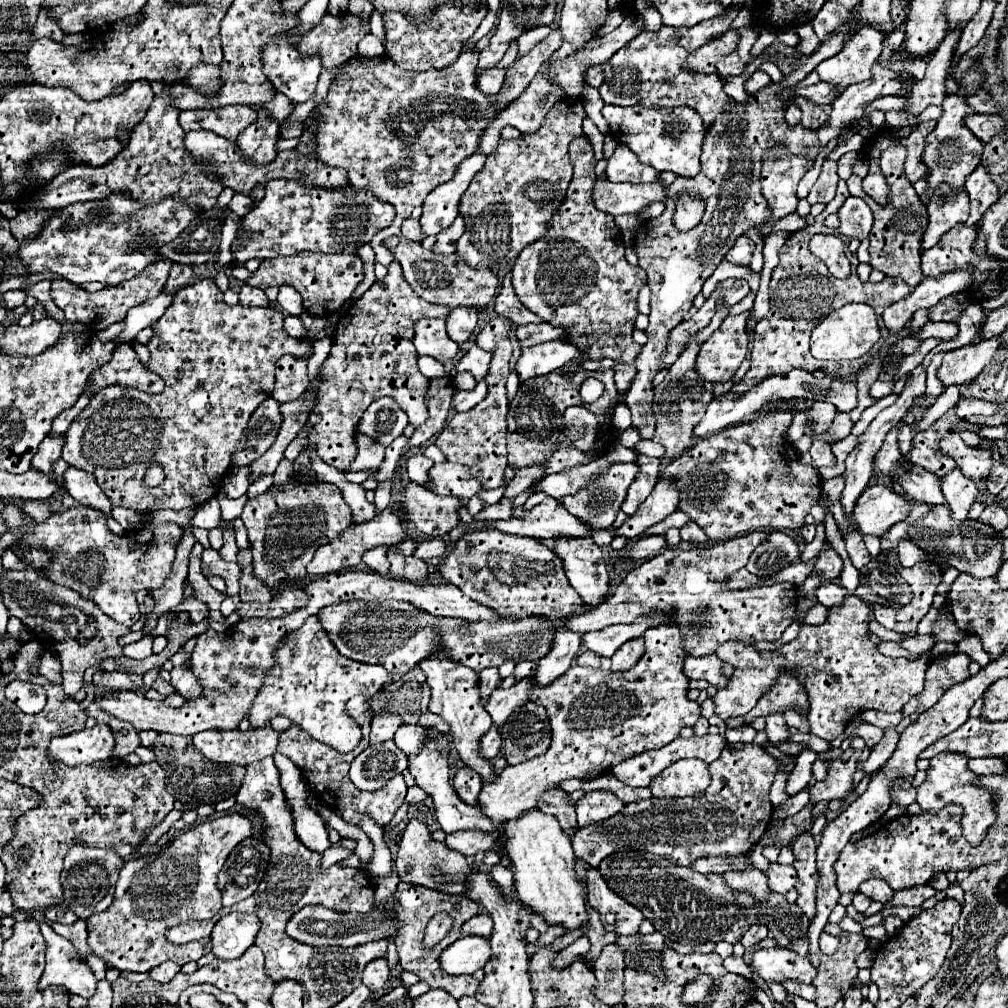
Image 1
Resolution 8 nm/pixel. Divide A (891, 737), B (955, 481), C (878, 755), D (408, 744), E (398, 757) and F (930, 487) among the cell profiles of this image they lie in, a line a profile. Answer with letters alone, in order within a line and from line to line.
A C
B
D
E
F

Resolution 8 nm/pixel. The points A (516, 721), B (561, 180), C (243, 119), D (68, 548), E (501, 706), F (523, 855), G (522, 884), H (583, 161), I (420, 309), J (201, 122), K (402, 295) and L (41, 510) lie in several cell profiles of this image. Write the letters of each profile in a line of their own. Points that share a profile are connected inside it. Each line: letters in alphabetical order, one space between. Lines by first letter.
A
B
C J
D
E
F G
H
I K
L

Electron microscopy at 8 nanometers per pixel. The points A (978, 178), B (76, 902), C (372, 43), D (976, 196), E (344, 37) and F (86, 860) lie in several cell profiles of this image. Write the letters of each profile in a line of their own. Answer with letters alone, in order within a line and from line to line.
A D
B F
C
E

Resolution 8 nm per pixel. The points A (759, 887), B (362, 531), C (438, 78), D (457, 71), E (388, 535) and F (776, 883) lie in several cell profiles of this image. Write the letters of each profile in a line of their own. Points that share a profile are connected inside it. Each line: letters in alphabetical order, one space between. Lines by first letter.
A
B E
C D
F

